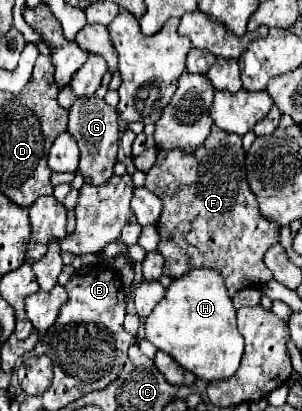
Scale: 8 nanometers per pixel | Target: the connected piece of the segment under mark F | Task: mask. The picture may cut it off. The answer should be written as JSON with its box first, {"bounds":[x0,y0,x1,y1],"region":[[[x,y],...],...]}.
{"bounds":[146,127,280,297],"region":[[[212,127],[210,137],[196,151],[190,153],[182,149],[158,151],[154,167],[146,173],[146,189],[158,195],[164,203],[156,229],[160,233],[158,251],[166,261],[164,273],[168,277],[176,279],[184,271],[190,271],[194,267],[212,267],[222,273],[230,297],[234,297],[240,289],[246,289],[250,285],[266,285],[272,279],[272,273],[264,265],[262,257],[270,245],[278,243],[280,225],[272,223],[268,217],[260,213],[258,201],[246,183],[244,149],[240,135]]]}

